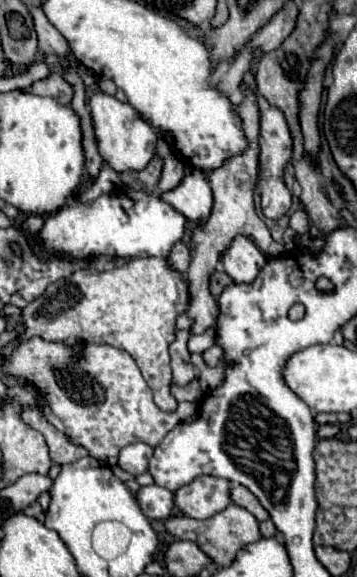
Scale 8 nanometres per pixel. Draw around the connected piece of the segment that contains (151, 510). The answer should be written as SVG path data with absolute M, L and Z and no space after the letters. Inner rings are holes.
M157 484L151 486L141 486L135 492L135 500L143 514L153 520L163 520L169 518L173 512L173 492L167 488L161 488Z

